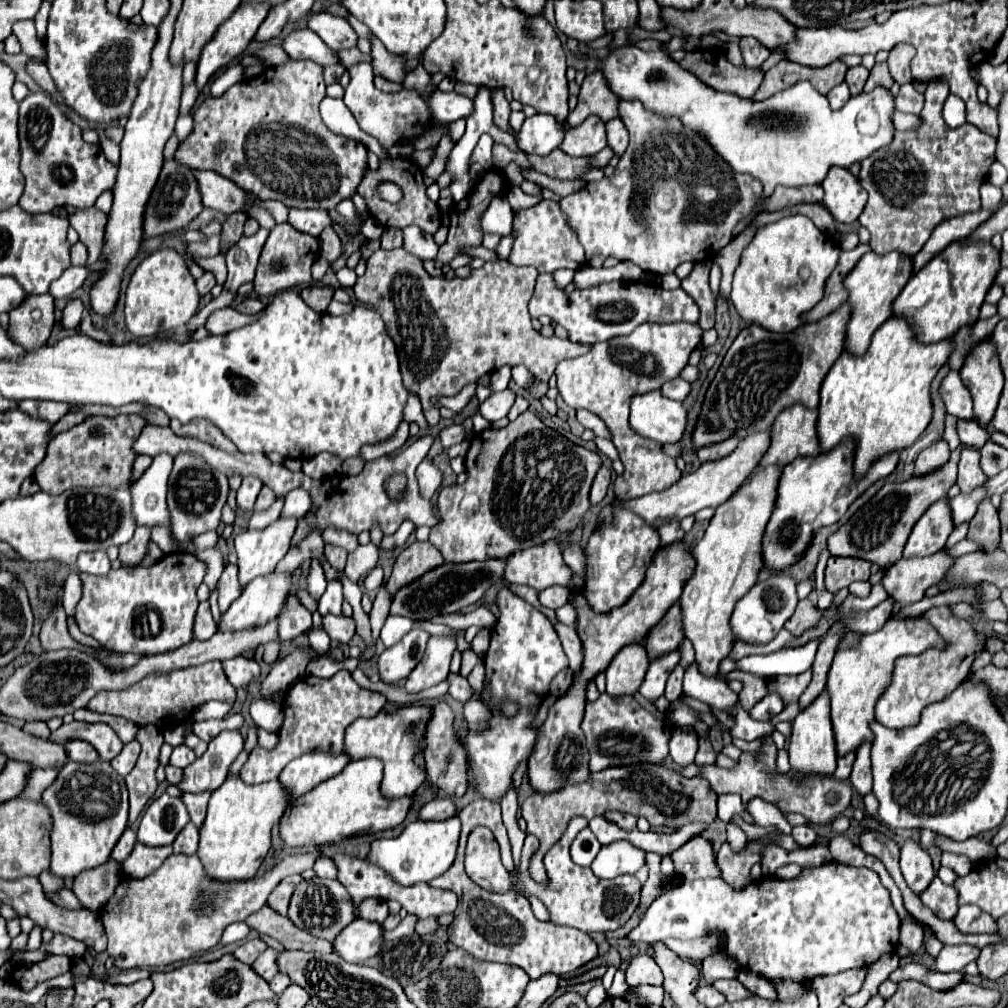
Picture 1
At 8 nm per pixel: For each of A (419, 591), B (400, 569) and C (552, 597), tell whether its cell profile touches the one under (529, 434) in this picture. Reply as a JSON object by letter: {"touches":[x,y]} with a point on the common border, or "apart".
{"A":{"touches":[476,559]},"B":{"touches":[438,549]},"C":"apart"}

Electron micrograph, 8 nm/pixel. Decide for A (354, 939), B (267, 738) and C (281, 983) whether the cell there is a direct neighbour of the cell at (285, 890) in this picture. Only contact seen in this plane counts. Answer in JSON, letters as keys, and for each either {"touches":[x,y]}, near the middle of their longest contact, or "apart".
{"A":"apart","B":"apart","C":"apart"}

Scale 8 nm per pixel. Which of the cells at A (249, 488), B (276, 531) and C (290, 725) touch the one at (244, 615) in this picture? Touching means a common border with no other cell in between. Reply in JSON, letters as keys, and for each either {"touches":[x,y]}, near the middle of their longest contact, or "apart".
{"A":"apart","B":{"touches":[258,576]},"C":"apart"}

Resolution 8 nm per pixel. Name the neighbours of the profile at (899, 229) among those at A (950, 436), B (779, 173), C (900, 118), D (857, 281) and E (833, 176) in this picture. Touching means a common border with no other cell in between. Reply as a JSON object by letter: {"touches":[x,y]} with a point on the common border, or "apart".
{"A":"apart","B":{"touches":[879,148]},"C":{"touches":[912,130]},"D":{"touches":[889,252]},"E":{"touches":[865,191]}}

